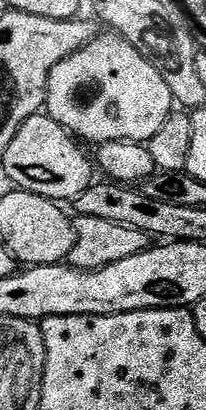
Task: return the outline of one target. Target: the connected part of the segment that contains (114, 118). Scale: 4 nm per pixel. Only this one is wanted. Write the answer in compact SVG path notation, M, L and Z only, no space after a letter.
M103 33L96 36L89 45L73 52L71 56L65 56L65 60L61 60L57 68L53 68L47 81L46 113L53 120L57 120L57 124L64 126L68 134L84 143L141 142L145 144L153 136L157 136L161 124L165 124L165 120L173 112L169 84L161 80L161 72L157 72L157 68L153 68L149 59L140 50L133 48L130 42L114 33Z

